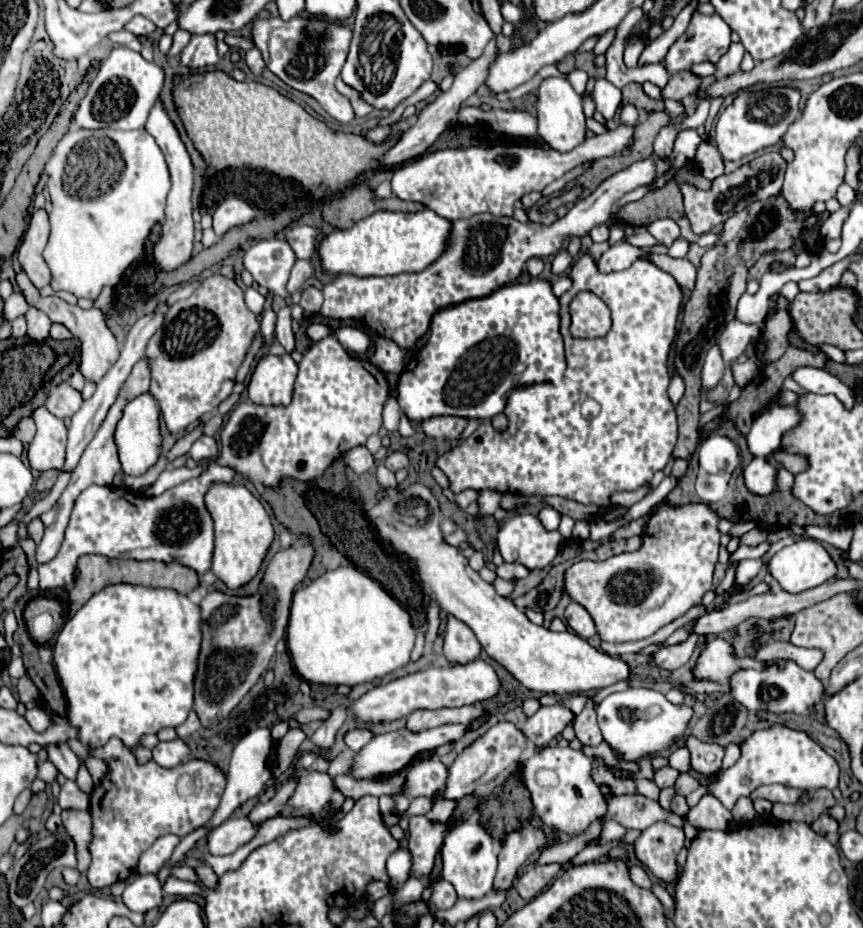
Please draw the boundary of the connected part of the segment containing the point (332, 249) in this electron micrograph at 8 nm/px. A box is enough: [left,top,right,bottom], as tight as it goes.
[317,208,451,278]

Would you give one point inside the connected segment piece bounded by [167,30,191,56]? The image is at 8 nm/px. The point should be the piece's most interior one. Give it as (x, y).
(180, 38)

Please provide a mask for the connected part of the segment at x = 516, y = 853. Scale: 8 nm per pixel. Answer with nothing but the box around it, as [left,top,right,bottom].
[493,824,553,890]

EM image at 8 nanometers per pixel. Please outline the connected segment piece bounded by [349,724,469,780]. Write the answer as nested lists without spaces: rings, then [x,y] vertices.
[[[445,724],[445,726],[437,726],[437,728],[431,728],[431,730],[423,730],[419,734],[413,734],[409,730],[397,730],[397,732],[391,732],[391,734],[383,734],[383,736],[375,736],[371,738],[369,744],[365,744],[359,752],[353,754],[351,758],[351,776],[355,780],[363,780],[363,778],[377,778],[377,776],[383,776],[383,774],[395,774],[399,770],[403,770],[411,760],[413,756],[417,756],[419,752],[425,752],[425,750],[435,750],[439,748],[441,744],[447,744],[447,742],[455,742],[459,740],[469,728],[465,724]]]

